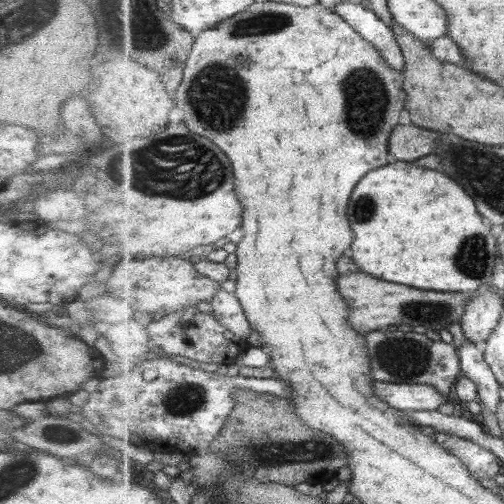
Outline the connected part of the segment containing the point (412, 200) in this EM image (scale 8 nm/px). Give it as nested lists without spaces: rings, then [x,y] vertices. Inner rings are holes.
[[[394,160],[391,164],[381,168],[372,170],[363,182],[355,187],[349,205],[349,218],[351,218],[351,226],[355,226],[355,244],[352,245],[351,255],[357,263],[360,270],[367,274],[375,274],[377,278],[389,282],[399,282],[399,284],[407,284],[407,286],[415,286],[421,290],[437,290],[439,292],[463,292],[475,293],[487,283],[490,282],[491,276],[498,270],[498,238],[491,234],[491,222],[489,222],[482,214],[479,214],[478,205],[475,198],[467,193],[467,190],[451,178],[451,175],[445,174],[443,171],[429,169],[427,167],[413,165],[407,161]]]

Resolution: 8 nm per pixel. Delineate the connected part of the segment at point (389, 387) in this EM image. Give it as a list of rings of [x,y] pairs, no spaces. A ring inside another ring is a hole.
[[[375,381],[375,395],[391,407],[407,412],[409,410],[437,410],[448,402],[447,396],[441,394],[431,384],[399,384]]]

